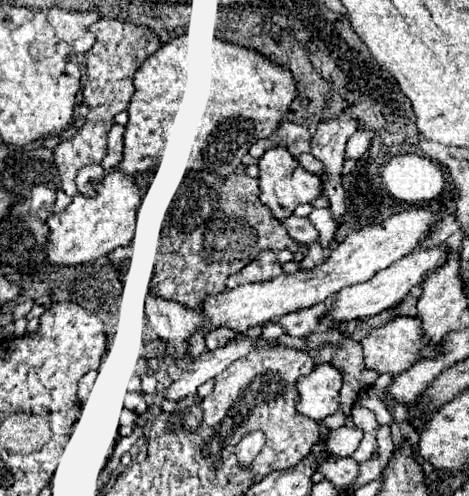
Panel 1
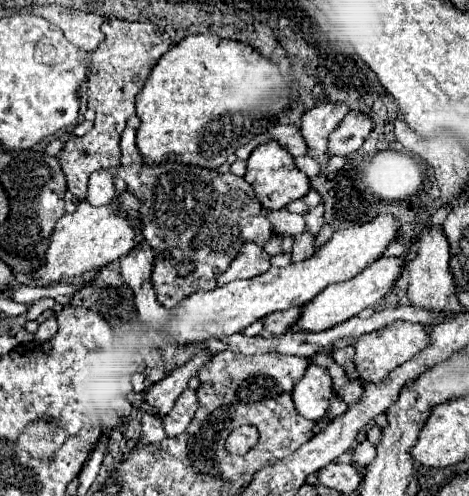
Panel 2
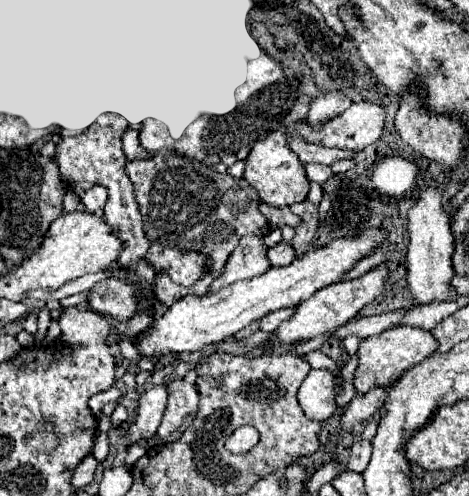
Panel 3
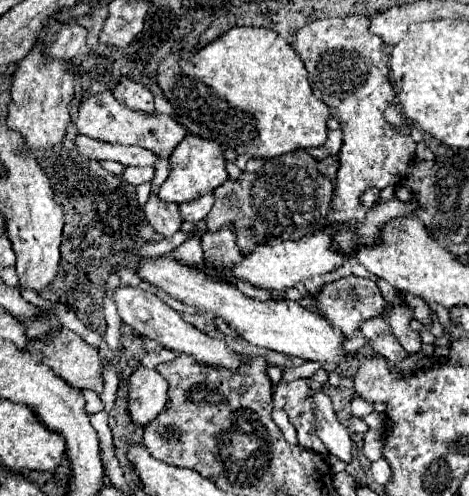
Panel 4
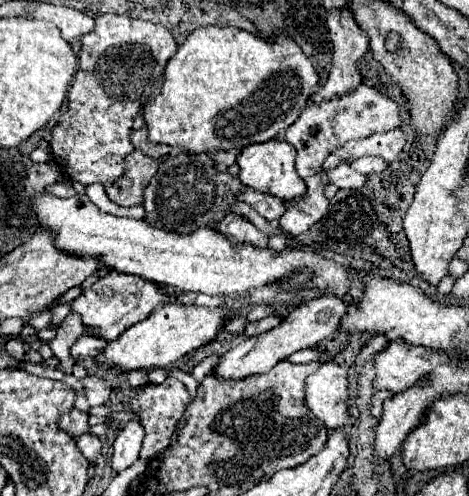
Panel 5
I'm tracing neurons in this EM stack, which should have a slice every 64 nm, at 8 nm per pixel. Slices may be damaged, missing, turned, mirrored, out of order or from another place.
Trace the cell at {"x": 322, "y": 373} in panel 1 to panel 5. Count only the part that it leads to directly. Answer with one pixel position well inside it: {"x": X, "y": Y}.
{"x": 326, "y": 390}

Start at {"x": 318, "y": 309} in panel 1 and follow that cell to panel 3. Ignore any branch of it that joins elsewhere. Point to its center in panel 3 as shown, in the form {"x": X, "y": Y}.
{"x": 271, "y": 323}

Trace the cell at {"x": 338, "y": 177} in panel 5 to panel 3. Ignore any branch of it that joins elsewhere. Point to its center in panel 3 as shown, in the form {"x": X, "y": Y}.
{"x": 317, "y": 173}

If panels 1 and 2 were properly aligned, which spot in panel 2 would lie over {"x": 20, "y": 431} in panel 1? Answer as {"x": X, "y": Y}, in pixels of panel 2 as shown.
{"x": 38, "y": 434}

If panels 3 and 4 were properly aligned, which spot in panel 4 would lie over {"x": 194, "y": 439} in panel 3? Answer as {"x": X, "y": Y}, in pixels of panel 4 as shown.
{"x": 274, "y": 439}

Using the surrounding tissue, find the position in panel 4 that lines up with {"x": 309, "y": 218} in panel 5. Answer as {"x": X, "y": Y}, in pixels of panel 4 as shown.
{"x": 159, "y": 218}

